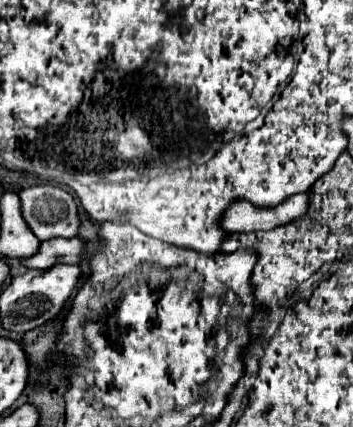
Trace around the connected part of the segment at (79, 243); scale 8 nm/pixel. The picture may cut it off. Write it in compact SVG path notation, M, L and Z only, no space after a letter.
M52 238L42 242L40 250L24 260L28 268L52 268L54 264L80 264L86 248L86 240L82 238Z

